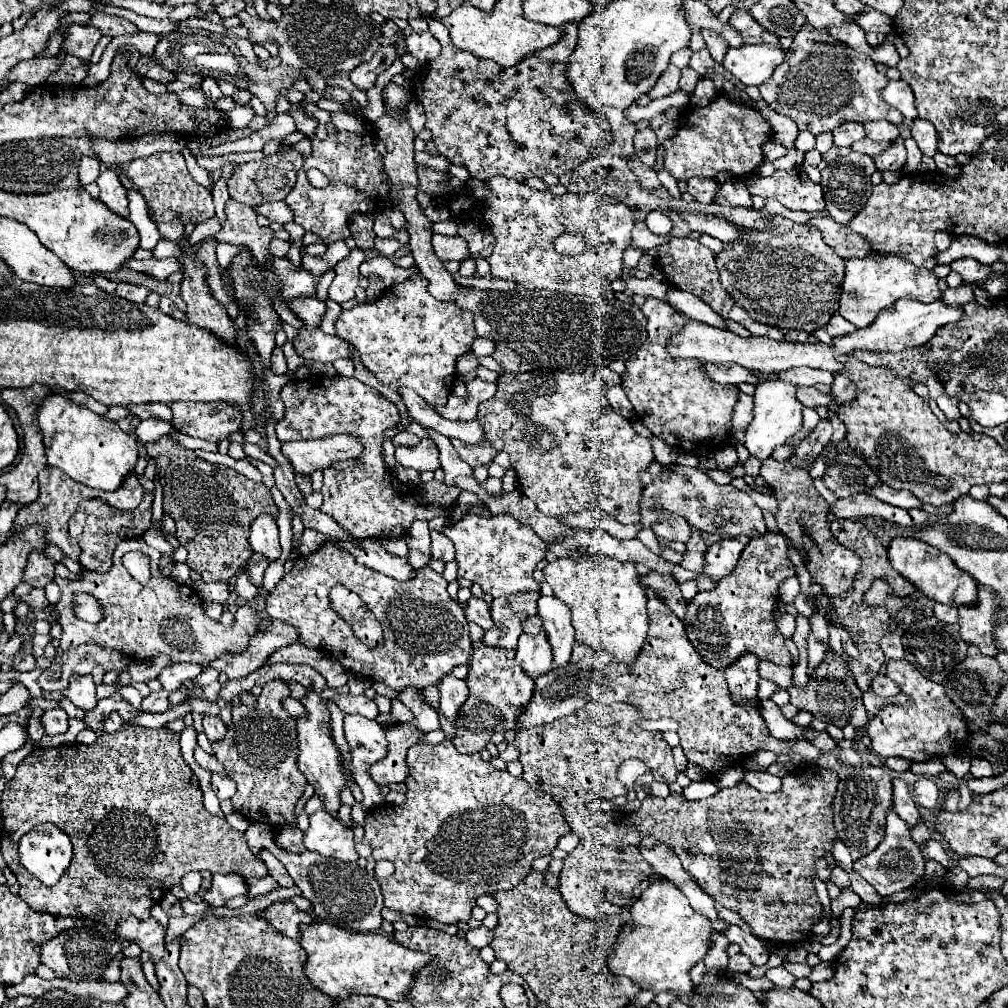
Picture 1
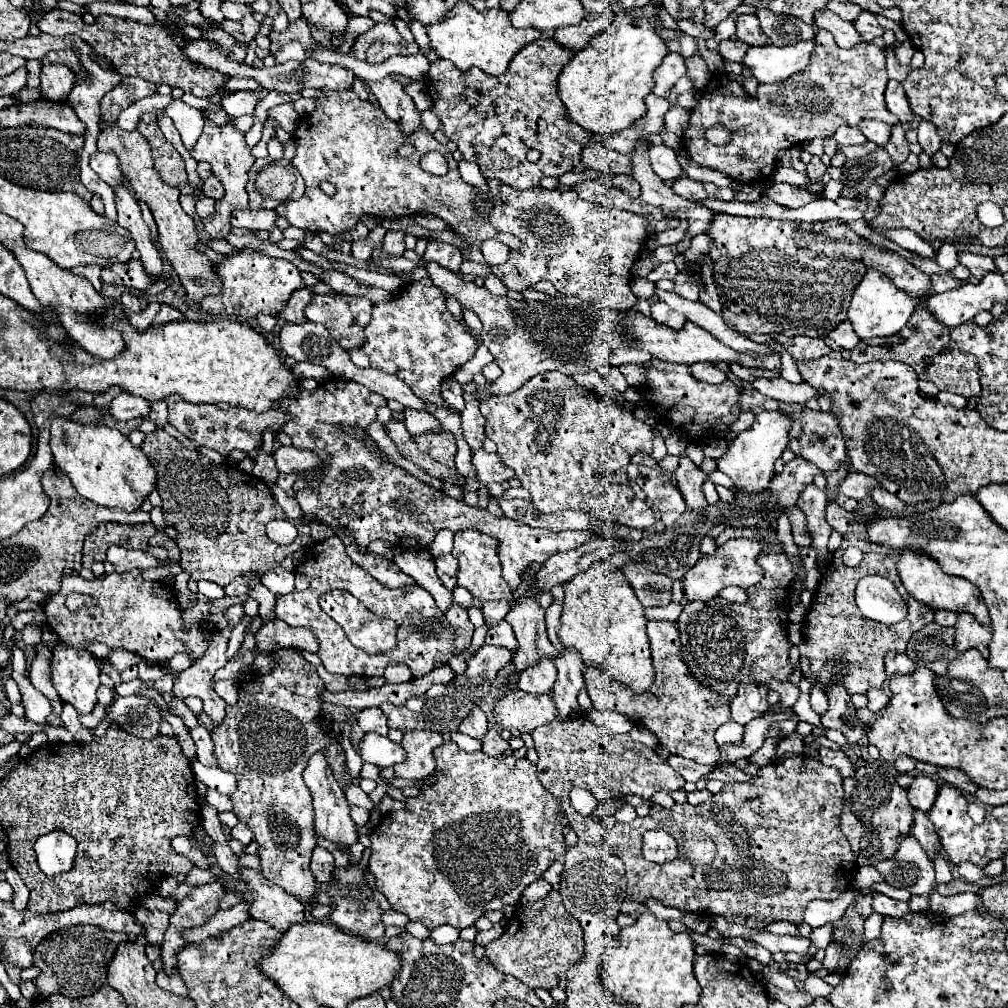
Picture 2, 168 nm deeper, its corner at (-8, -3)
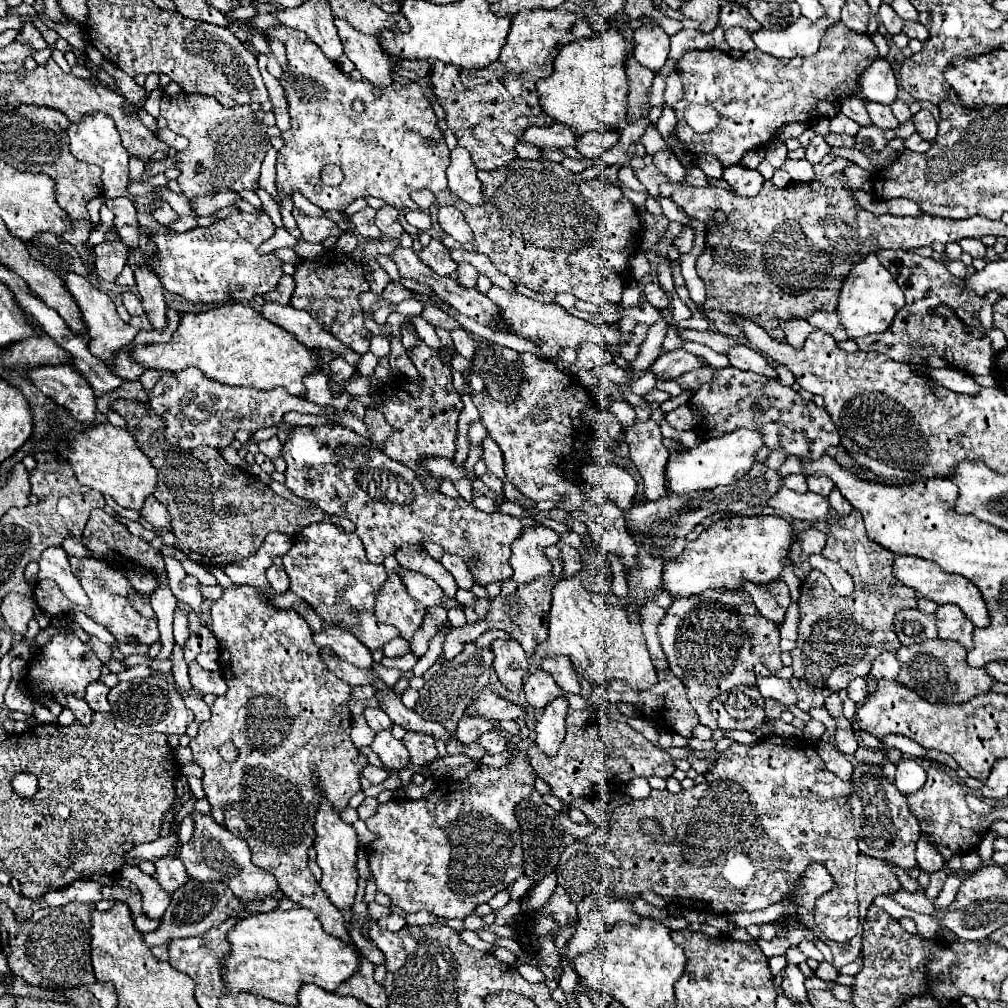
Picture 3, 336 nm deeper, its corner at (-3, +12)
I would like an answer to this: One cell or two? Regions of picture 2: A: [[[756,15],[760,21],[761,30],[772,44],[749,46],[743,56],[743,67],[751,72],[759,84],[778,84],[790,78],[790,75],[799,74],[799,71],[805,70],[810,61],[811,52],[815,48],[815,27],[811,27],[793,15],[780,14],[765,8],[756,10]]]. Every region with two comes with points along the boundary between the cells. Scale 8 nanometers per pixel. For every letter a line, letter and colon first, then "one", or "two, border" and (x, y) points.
A: two, border (813, 40), (803, 40), (782, 46), (772, 44)

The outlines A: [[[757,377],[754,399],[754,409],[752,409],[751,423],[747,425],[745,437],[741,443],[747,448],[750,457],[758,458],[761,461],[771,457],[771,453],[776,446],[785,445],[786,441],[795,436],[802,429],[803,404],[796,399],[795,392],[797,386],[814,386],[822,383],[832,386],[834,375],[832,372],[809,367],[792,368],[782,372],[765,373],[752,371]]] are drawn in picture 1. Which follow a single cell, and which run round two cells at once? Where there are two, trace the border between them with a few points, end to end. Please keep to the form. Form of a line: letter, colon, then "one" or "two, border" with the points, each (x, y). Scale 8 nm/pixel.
A: two, border (758, 383), (764, 379), (778, 378), (793, 383), (796, 386)

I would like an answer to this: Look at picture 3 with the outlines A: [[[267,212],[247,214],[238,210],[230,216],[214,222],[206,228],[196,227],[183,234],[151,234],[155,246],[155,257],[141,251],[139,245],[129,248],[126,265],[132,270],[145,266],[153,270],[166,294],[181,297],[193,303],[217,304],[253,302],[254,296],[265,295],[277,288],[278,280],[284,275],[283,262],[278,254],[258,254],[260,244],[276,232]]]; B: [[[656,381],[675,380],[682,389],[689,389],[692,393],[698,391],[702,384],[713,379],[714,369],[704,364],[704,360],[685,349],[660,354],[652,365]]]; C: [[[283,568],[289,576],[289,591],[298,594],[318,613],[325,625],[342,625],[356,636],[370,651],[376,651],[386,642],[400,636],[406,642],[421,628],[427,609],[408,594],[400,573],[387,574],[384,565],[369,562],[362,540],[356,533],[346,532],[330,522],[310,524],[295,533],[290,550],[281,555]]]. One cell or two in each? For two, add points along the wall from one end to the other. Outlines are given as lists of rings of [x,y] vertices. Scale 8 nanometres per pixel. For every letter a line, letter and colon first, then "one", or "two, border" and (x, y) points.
A: one
B: two, border (703, 364), (693, 370), (682, 373), (674, 379)
C: two, border (388, 574), (374, 595), (374, 612), (379, 621), (391, 625), (399, 635)

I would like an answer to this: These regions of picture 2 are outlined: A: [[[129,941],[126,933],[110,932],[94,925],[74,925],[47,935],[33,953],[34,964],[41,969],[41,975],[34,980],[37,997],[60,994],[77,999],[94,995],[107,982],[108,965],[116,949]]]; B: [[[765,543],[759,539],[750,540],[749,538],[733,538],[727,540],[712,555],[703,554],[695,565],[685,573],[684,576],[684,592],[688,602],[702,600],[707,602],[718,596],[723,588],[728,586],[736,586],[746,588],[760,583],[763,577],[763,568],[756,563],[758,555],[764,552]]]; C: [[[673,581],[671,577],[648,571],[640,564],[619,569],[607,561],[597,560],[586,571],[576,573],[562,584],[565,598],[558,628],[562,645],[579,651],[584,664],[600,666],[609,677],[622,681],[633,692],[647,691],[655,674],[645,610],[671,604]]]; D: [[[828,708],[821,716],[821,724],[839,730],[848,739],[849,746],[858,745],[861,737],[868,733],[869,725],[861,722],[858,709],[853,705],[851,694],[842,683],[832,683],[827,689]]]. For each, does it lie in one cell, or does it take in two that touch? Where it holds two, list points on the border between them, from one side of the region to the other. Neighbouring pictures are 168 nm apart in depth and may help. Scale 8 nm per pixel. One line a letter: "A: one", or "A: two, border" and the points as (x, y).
A: one
B: one
C: two, border (620, 568), (626, 580), (635, 591), (638, 600), (646, 607)
D: one

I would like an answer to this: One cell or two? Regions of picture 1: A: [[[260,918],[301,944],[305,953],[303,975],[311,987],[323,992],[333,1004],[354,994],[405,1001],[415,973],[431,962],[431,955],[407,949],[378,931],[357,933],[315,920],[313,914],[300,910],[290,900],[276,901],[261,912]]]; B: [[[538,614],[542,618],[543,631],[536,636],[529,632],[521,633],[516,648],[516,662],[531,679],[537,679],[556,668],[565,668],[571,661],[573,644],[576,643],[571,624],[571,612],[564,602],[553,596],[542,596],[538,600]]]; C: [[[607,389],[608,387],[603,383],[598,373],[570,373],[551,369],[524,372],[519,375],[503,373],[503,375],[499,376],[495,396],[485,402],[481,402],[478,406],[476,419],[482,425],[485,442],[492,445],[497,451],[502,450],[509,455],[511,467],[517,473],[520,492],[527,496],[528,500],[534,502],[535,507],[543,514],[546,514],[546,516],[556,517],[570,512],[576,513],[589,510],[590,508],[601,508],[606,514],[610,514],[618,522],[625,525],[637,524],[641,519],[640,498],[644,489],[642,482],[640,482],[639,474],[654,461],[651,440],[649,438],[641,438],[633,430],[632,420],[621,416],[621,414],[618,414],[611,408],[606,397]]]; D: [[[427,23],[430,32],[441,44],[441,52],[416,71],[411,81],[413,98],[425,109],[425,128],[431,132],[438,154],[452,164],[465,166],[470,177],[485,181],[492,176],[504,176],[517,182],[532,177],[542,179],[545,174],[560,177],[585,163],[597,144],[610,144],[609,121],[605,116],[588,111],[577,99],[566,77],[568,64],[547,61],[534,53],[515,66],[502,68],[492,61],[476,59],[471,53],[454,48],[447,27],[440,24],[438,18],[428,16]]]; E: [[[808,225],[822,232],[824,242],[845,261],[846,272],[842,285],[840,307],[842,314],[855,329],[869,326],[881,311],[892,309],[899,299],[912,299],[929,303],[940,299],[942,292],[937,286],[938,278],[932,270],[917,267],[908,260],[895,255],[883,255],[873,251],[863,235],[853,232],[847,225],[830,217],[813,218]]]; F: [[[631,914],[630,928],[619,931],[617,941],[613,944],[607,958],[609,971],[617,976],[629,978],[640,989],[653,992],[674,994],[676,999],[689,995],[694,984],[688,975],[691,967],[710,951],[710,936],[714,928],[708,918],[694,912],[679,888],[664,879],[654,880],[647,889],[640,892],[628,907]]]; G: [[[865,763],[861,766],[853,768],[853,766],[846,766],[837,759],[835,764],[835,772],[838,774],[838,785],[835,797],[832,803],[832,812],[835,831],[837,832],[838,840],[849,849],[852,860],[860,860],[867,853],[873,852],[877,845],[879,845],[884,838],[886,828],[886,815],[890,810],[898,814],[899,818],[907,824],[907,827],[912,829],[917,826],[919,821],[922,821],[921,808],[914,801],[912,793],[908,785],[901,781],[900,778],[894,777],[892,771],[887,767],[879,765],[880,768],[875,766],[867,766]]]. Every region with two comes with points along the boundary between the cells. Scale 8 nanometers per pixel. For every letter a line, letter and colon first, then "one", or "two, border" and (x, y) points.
A: two, border (313, 918), (310, 923), (302, 923), (298, 927), (298, 940)
B: two, border (544, 630), (547, 642), (550, 645), (554, 666)
C: one
D: one
E: two, border (874, 251), (865, 258), (848, 258), (844, 260)
F: one
G: two, border (894, 777), (891, 780), (892, 809)

